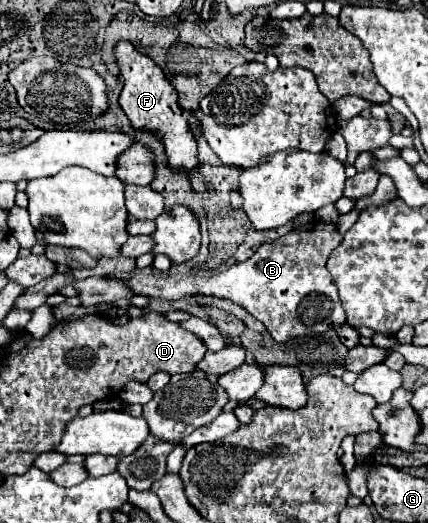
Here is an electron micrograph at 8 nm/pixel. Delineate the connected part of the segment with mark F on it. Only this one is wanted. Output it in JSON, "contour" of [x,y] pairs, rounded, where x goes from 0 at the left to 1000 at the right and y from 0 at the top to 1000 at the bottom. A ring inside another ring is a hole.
{"contour":[[[273,76],[264,103],[273,111],[273,126],[287,149],[287,172],[278,184],[278,199],[287,214],[297,218],[301,233],[311,237],[311,245],[348,245],[367,252],[367,260],[376,260],[376,272],[390,283],[395,314],[404,314],[404,321],[428,321],[432,329],[456,325],[465,314],[456,302],[460,275],[442,252],[437,229],[423,222],[423,203],[414,199],[414,176],[395,161],[376,130],[353,111],[329,103],[301,76]]]}

